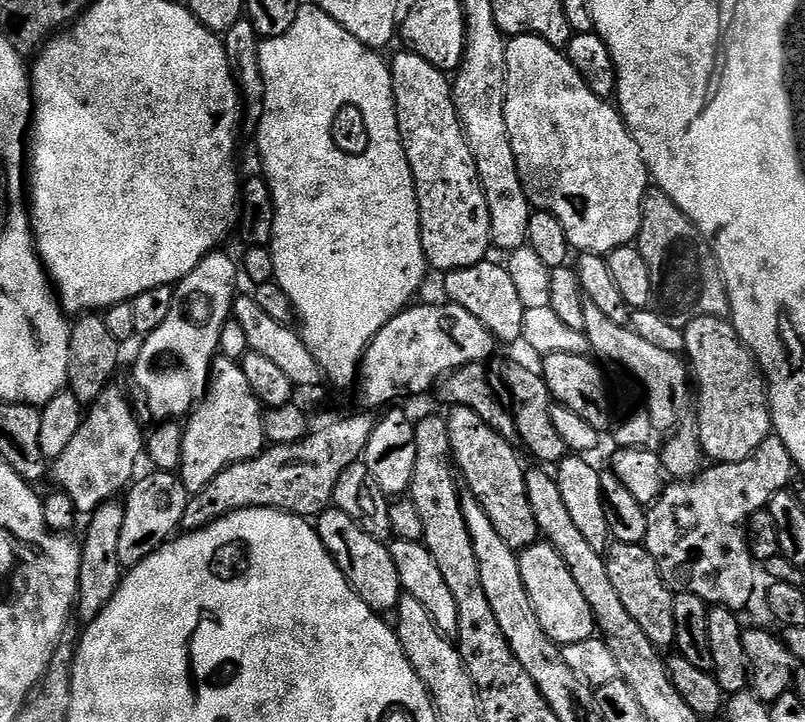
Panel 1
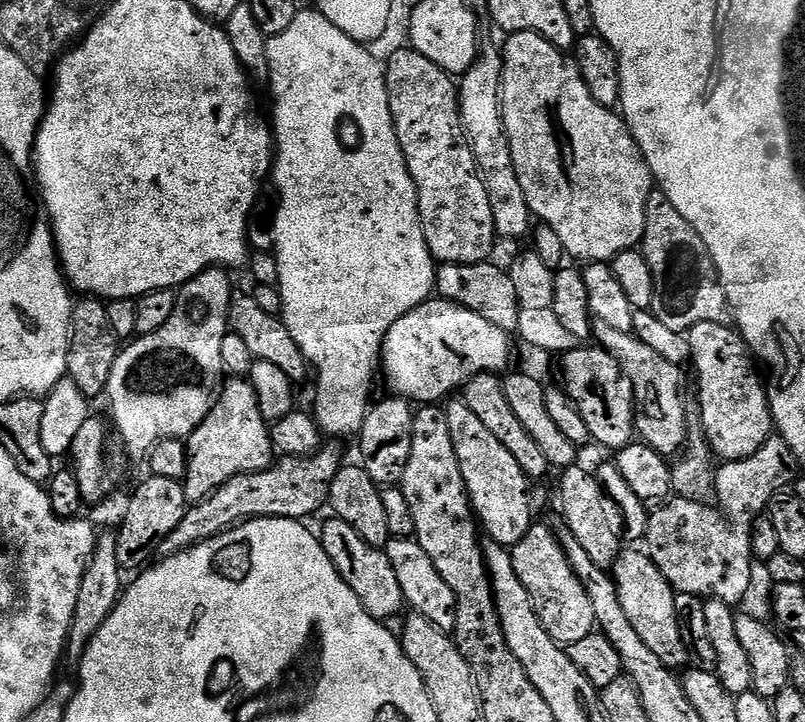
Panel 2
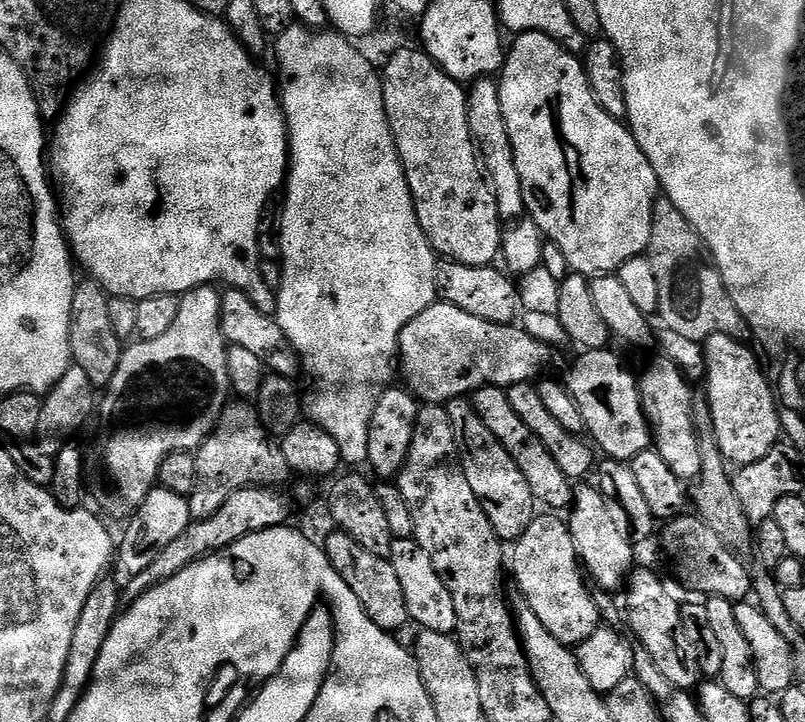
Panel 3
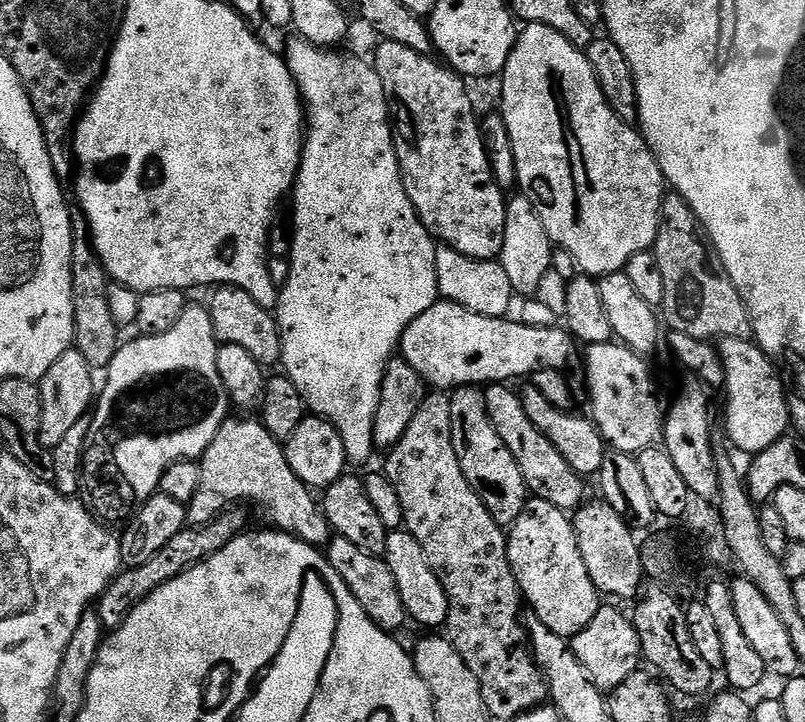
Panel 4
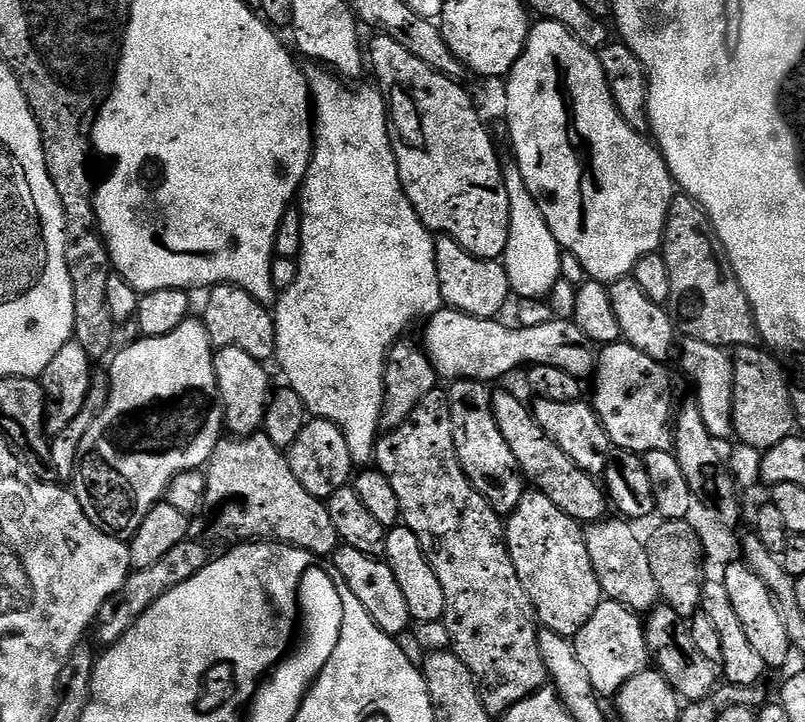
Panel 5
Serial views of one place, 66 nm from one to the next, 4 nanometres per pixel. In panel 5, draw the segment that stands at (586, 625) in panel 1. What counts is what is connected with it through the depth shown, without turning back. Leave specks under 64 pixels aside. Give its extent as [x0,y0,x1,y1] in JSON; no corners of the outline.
[506,490,602,638]

